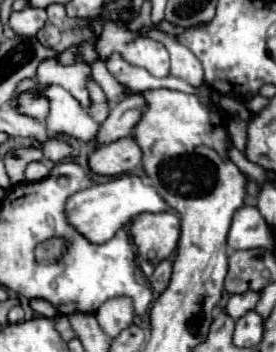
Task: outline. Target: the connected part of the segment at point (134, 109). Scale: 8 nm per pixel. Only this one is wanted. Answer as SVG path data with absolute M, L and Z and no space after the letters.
M129 94L125 100L117 102L107 120L101 124L97 136L95 136L95 146L101 146L101 144L109 144L113 140L119 140L119 138L125 138L131 134L133 126L137 124L139 116L141 116L141 110L143 110L143 96L137 96L137 94Z

